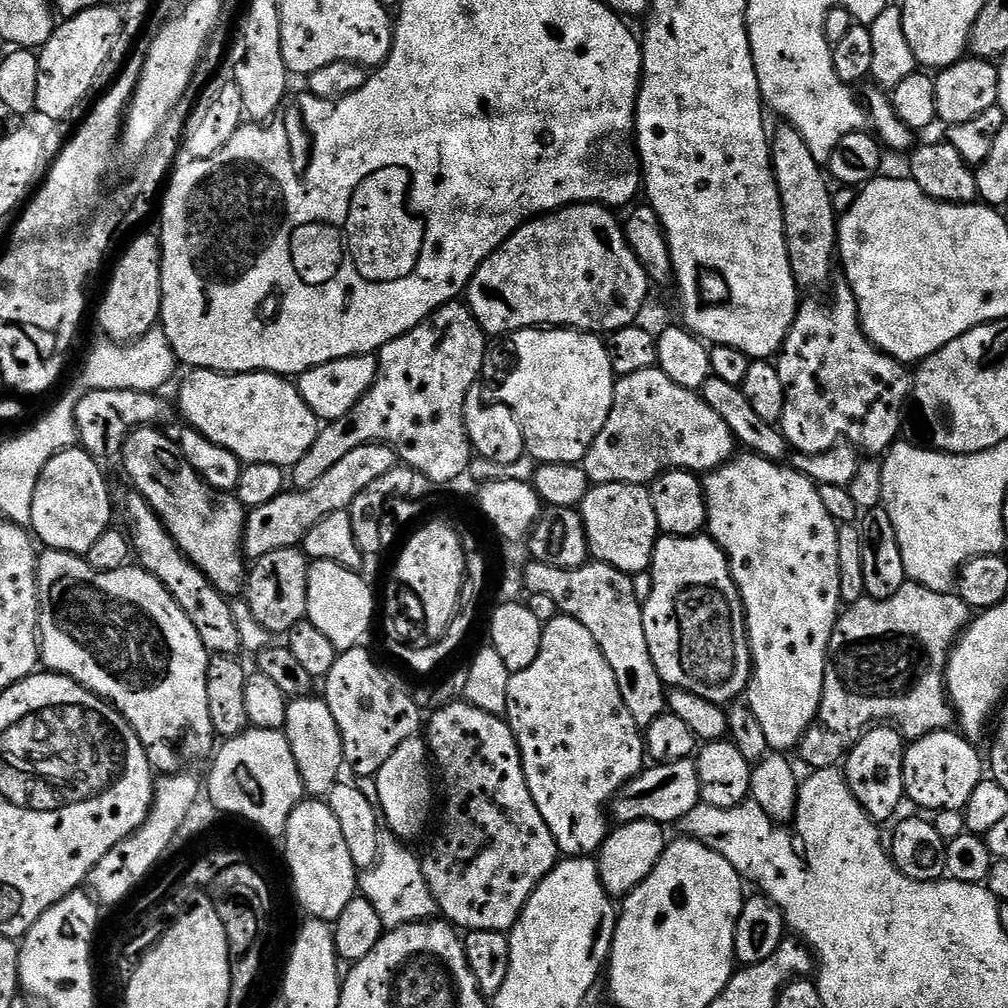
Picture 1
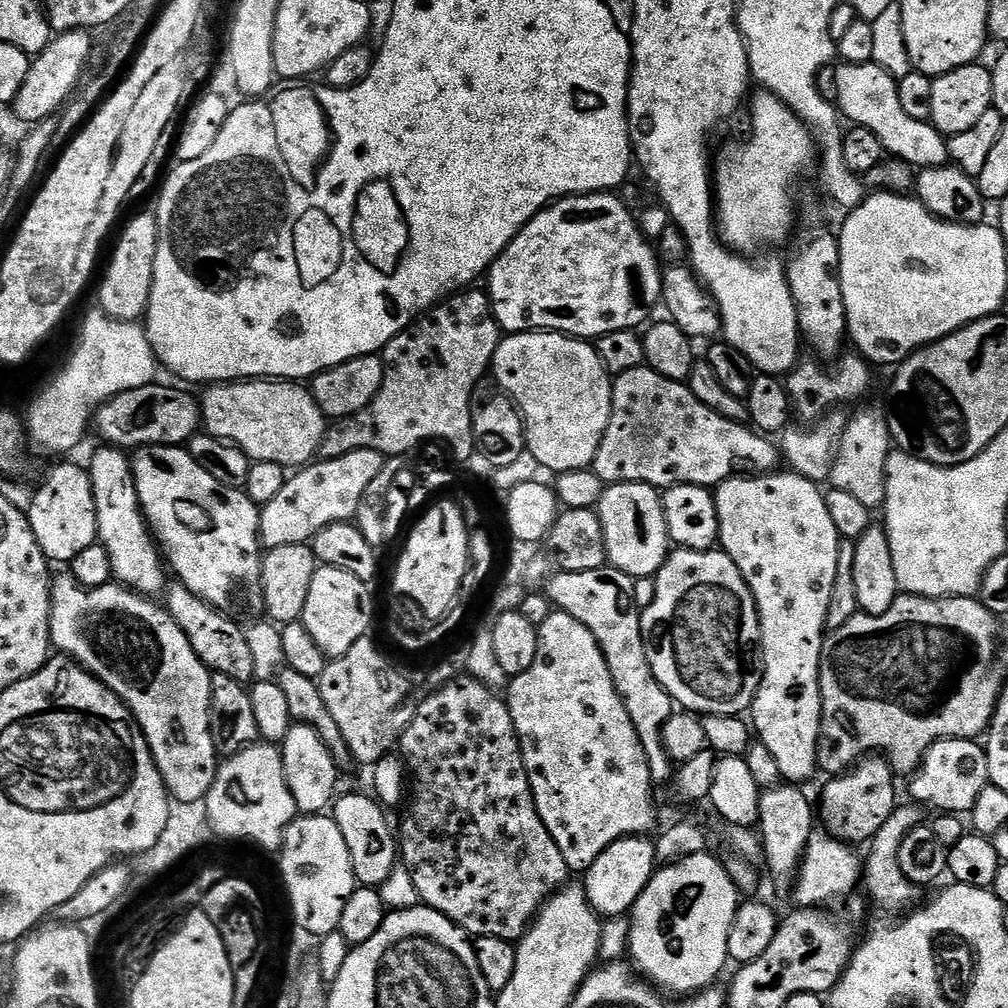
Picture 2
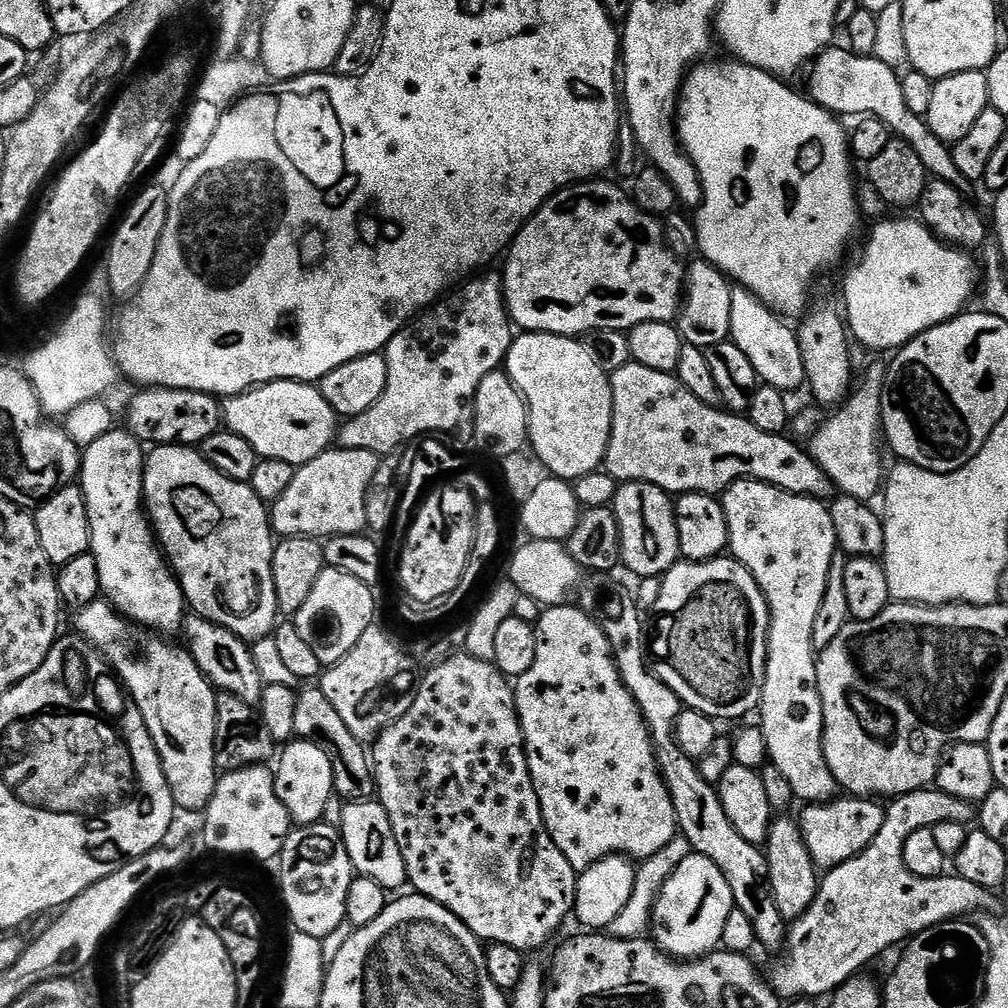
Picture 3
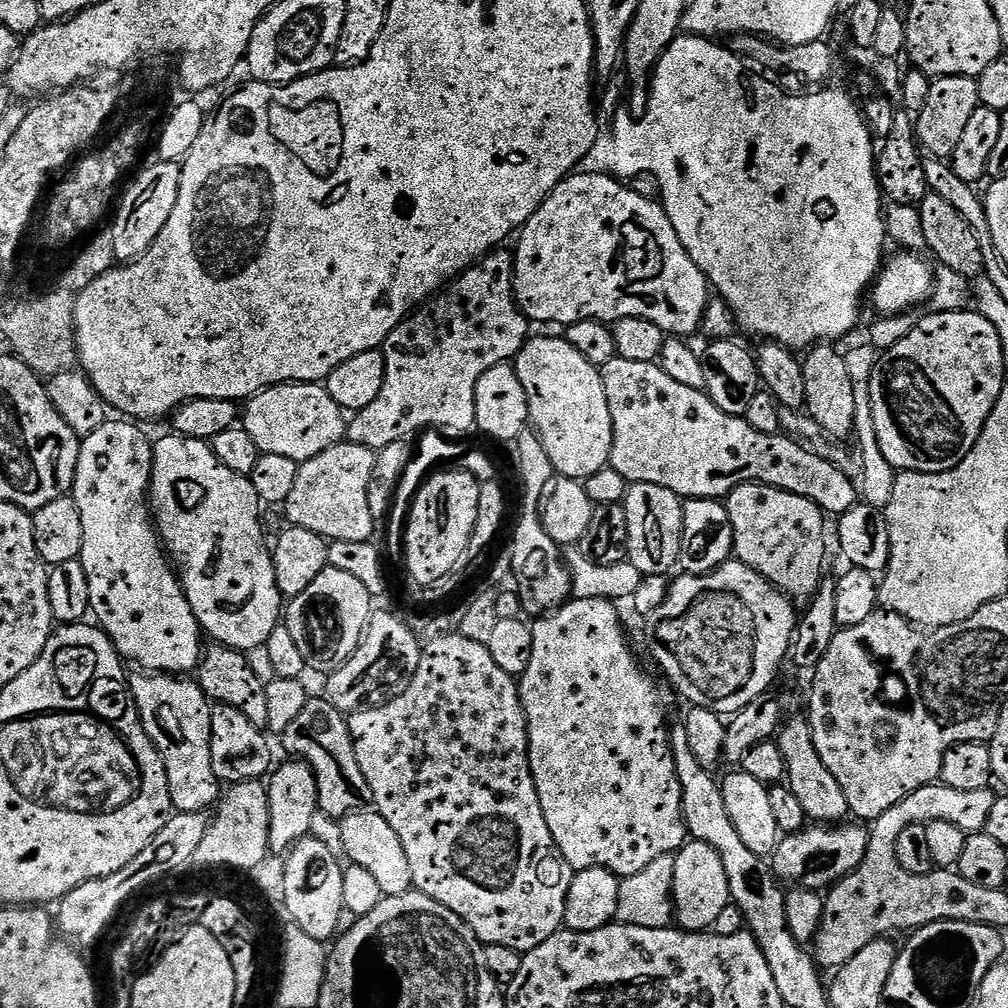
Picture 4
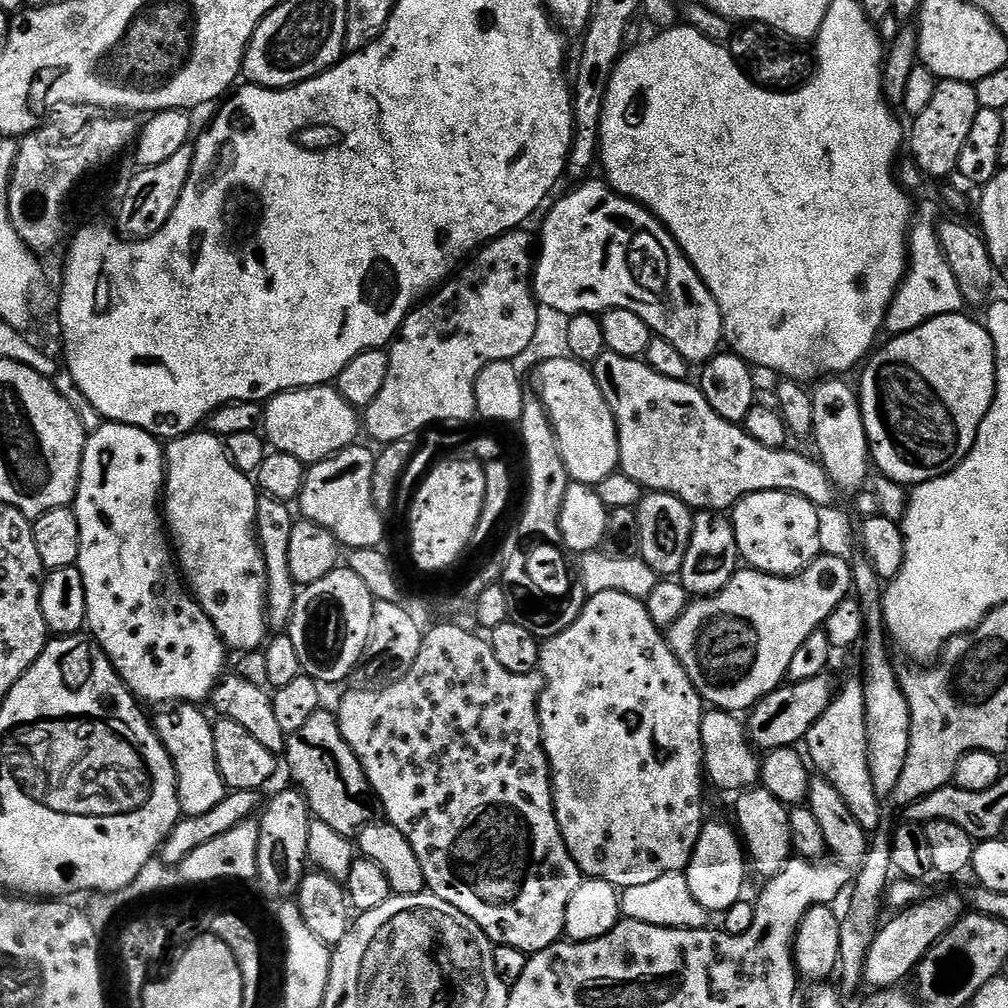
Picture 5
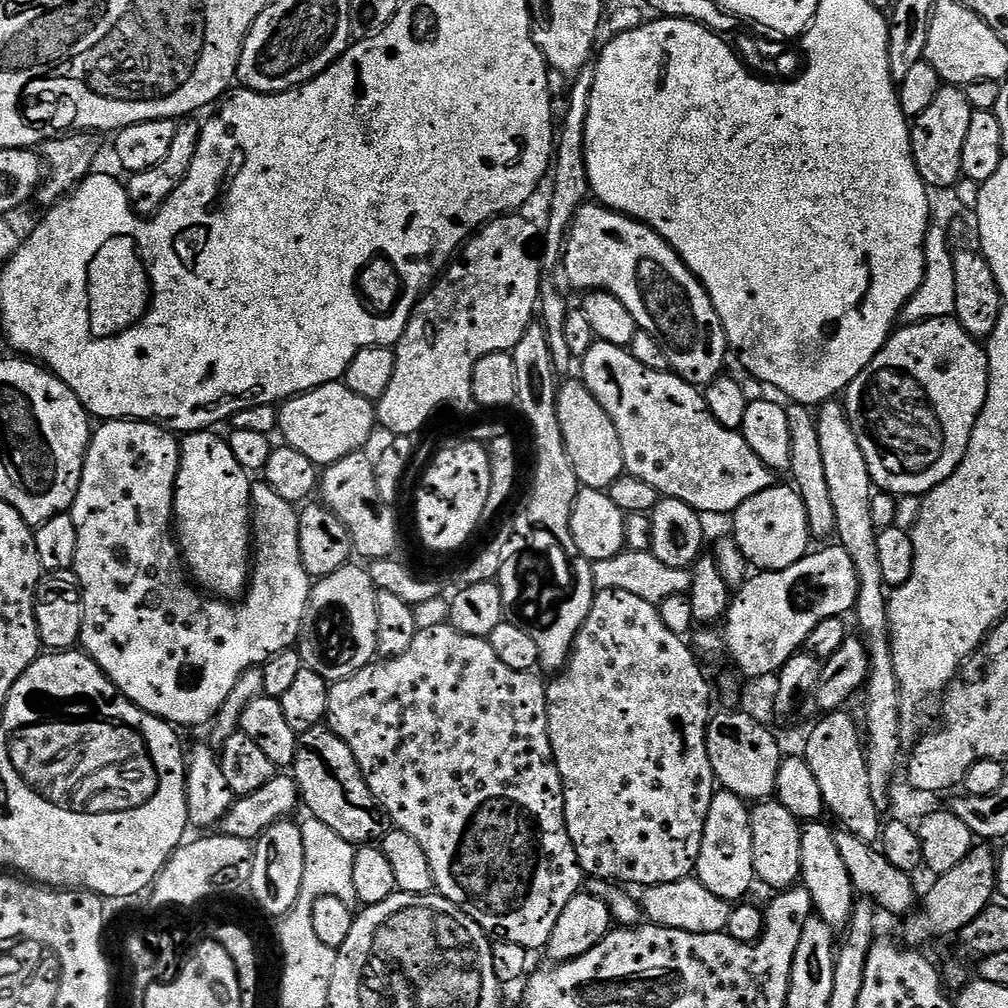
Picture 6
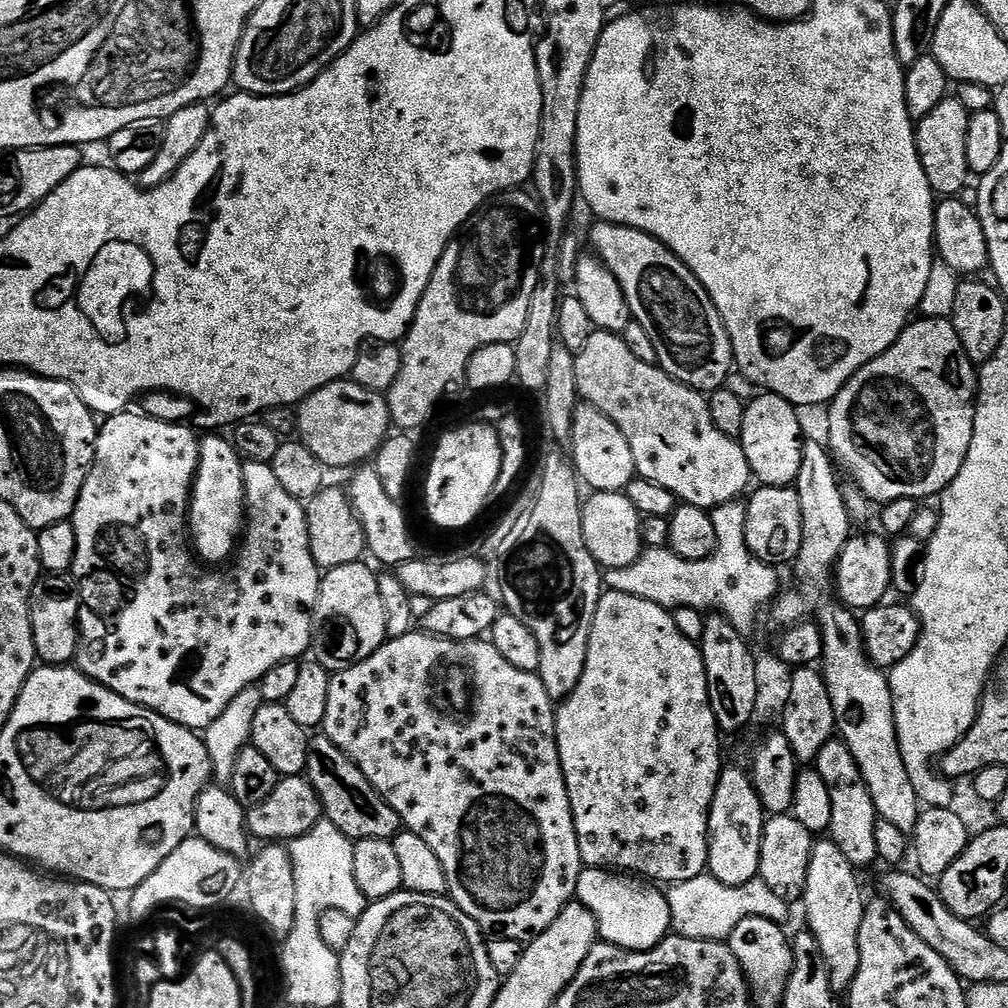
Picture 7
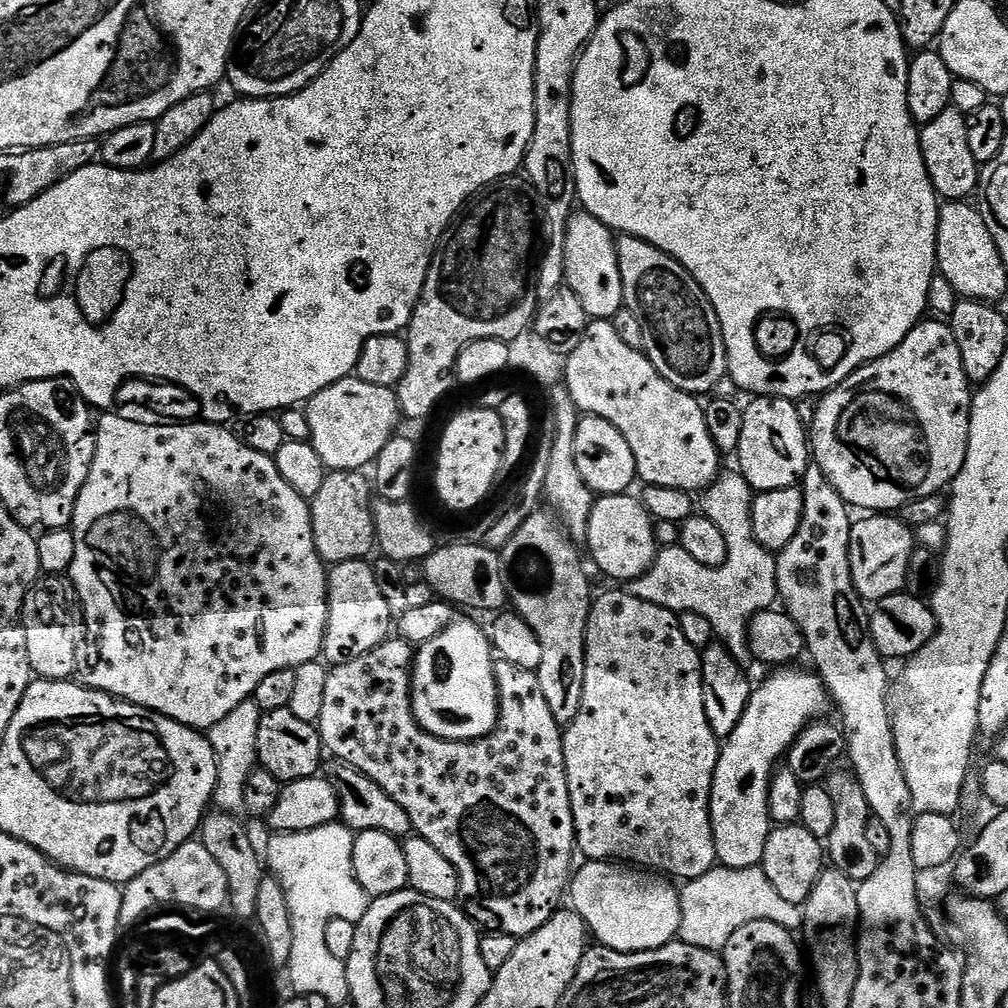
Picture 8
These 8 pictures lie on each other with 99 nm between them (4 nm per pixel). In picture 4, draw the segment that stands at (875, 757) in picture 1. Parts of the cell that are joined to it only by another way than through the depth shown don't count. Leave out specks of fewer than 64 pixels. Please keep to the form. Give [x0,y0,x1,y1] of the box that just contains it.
[771,822,869,890]

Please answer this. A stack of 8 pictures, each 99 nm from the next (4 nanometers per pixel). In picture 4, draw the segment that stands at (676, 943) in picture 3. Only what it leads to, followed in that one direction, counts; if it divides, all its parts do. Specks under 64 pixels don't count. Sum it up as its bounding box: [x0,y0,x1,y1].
[672,839,730,932]

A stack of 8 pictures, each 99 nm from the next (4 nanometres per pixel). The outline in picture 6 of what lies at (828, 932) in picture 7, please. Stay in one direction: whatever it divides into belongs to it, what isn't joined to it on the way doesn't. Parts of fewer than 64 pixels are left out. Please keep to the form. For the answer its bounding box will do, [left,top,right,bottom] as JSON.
[800,822,858,930]

